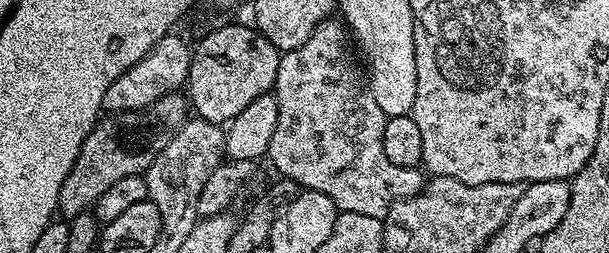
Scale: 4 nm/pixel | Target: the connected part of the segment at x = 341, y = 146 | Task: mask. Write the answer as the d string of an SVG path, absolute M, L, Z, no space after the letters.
M331 17L325 19L320 25L316 25L312 37L308 37L308 41L304 41L304 45L285 52L279 58L278 72L276 73L272 94L274 100L278 102L278 112L276 113L276 133L272 133L268 160L270 159L271 165L278 170L277 174L281 178L291 179L293 183L298 184L299 188L324 193L324 197L332 197L332 201L337 205L339 212L364 213L367 217L376 217L377 219L382 219L390 211L392 204L399 203L401 199L407 199L422 190L424 175L418 167L392 165L392 161L388 161L388 156L384 153L384 125L388 116L382 112L380 105L376 105L376 97L372 97L370 92L367 72L352 46L351 36L348 34L347 28L337 18Z

